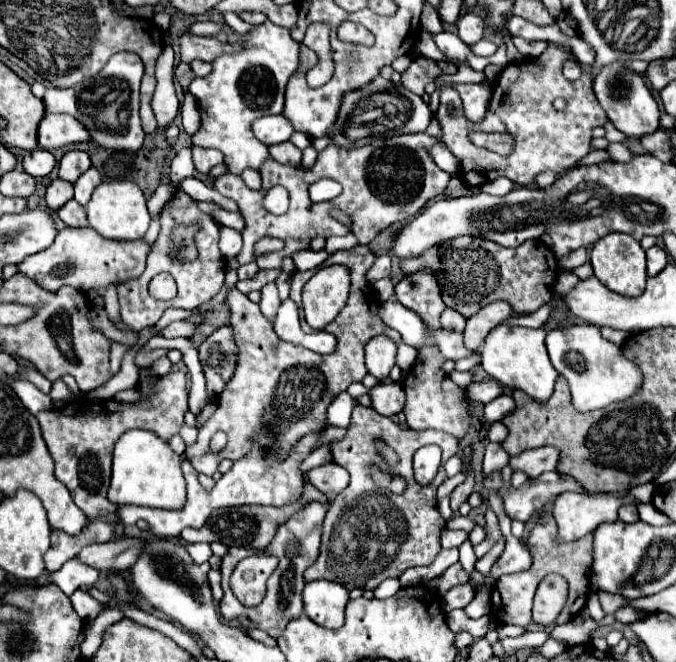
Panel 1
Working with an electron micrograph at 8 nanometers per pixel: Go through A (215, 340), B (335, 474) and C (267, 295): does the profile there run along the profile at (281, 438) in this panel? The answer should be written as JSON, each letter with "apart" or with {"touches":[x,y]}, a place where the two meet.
{"A":{"touches":[237,360]},"B":"apart","C":{"touches":[264,315]}}

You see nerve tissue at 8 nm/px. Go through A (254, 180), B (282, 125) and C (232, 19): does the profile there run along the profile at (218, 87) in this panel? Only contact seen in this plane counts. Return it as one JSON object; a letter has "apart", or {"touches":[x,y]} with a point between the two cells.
{"A":{"touches":[249,168]},"B":{"touches":[252,130]},"C":{"touches":[245,33]}}

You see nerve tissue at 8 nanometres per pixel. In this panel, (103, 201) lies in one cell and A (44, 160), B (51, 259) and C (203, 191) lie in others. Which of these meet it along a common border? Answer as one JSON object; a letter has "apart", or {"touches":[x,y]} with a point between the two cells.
{"A":"apart","B":{"touches":[111,238]},"C":"apart"}

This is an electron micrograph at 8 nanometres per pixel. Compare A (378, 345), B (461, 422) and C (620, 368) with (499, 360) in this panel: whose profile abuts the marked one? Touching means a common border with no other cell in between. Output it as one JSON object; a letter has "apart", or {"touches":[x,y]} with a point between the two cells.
{"A":"apart","B":"apart","C":{"touches":[548,354]}}

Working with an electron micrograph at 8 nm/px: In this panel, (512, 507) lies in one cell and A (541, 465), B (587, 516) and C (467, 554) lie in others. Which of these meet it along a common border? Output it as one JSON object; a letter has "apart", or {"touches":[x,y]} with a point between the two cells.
{"A":{"touches":[541,473]},"B":{"touches":[570,491]},"C":"apart"}

